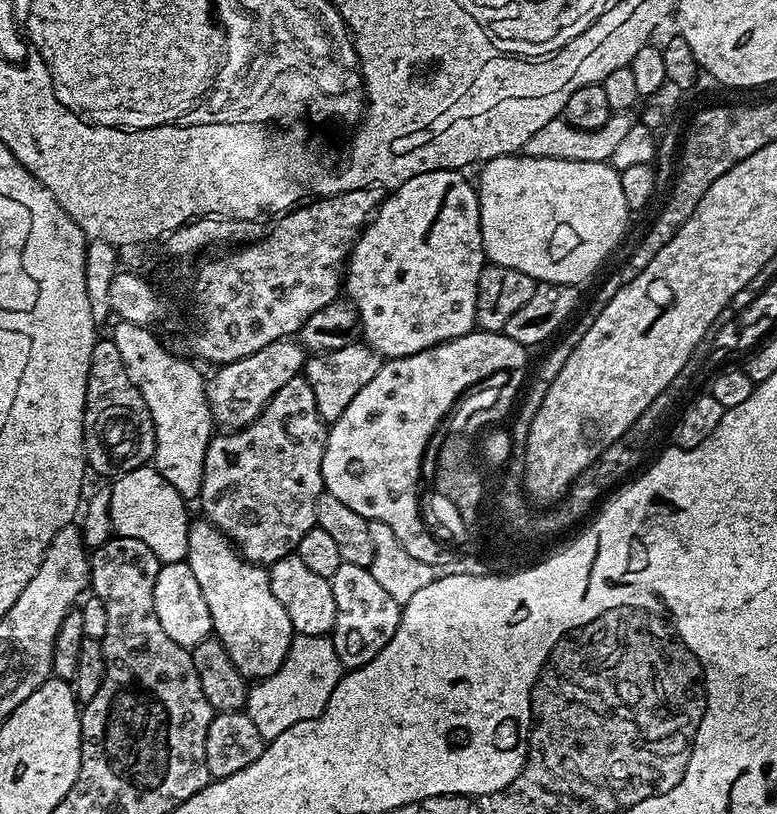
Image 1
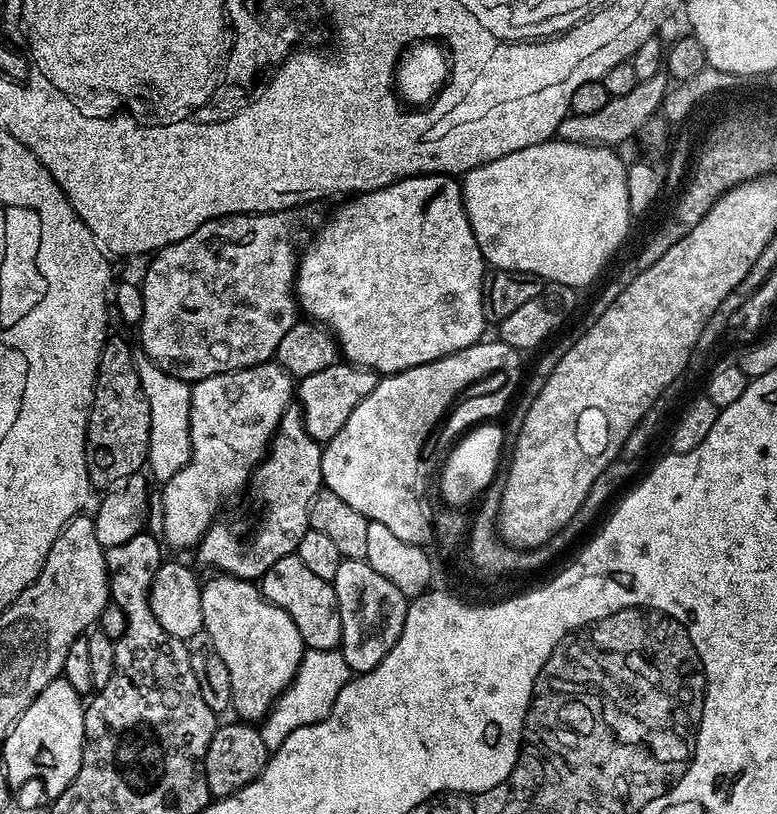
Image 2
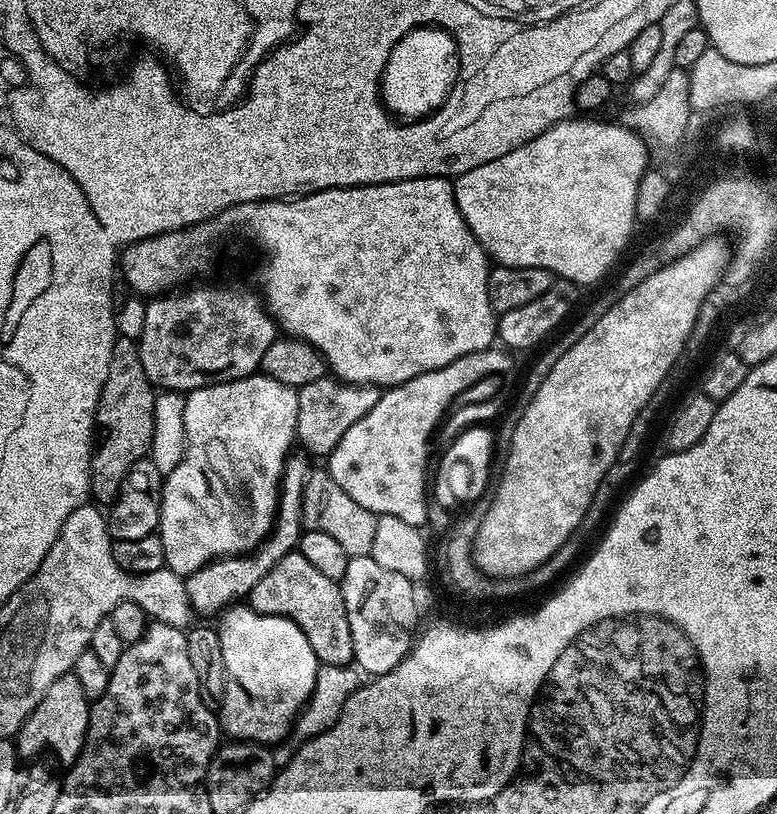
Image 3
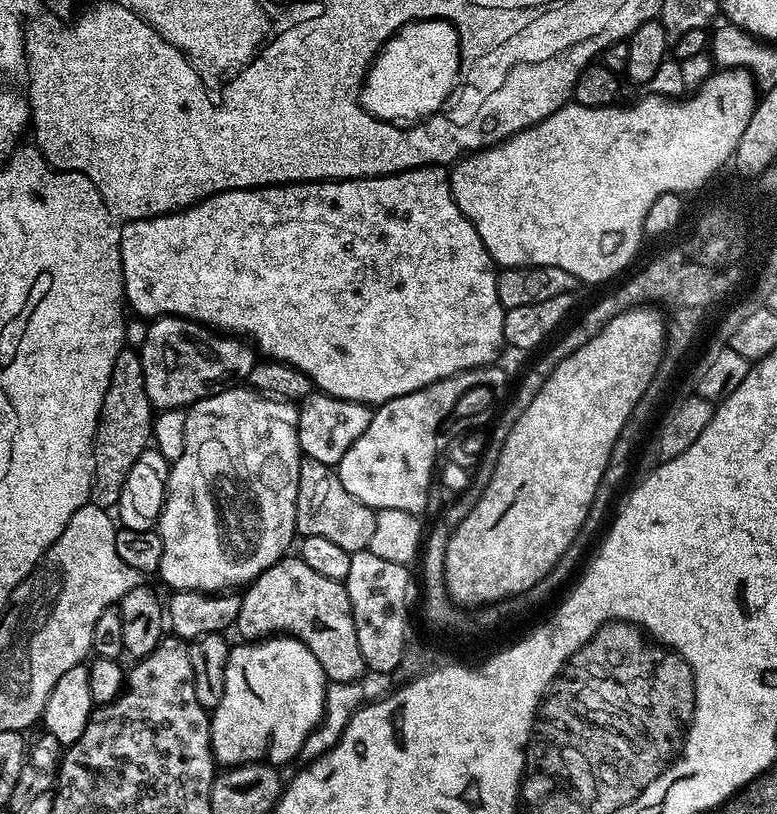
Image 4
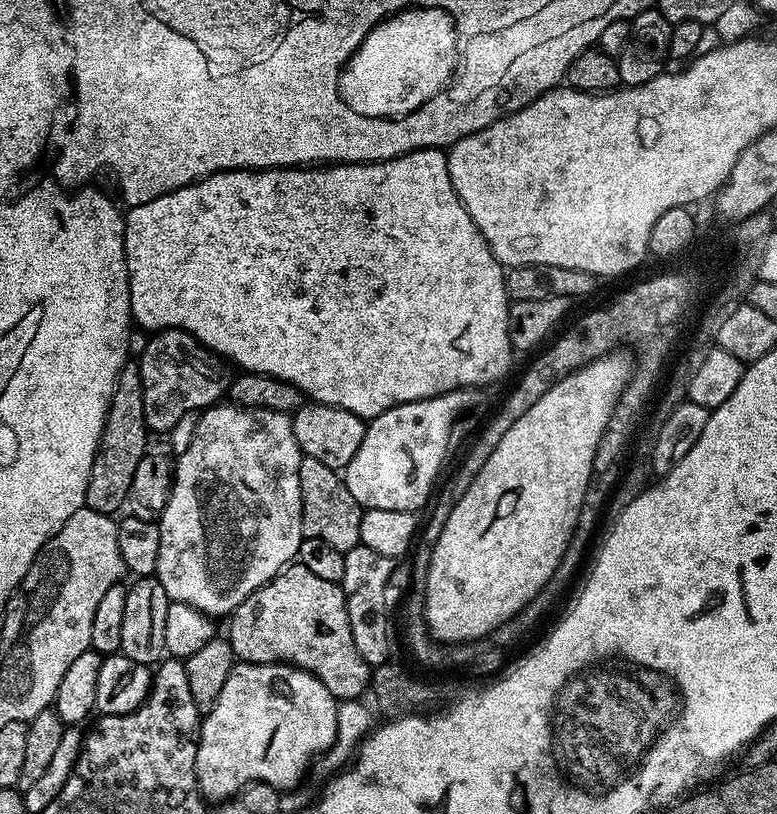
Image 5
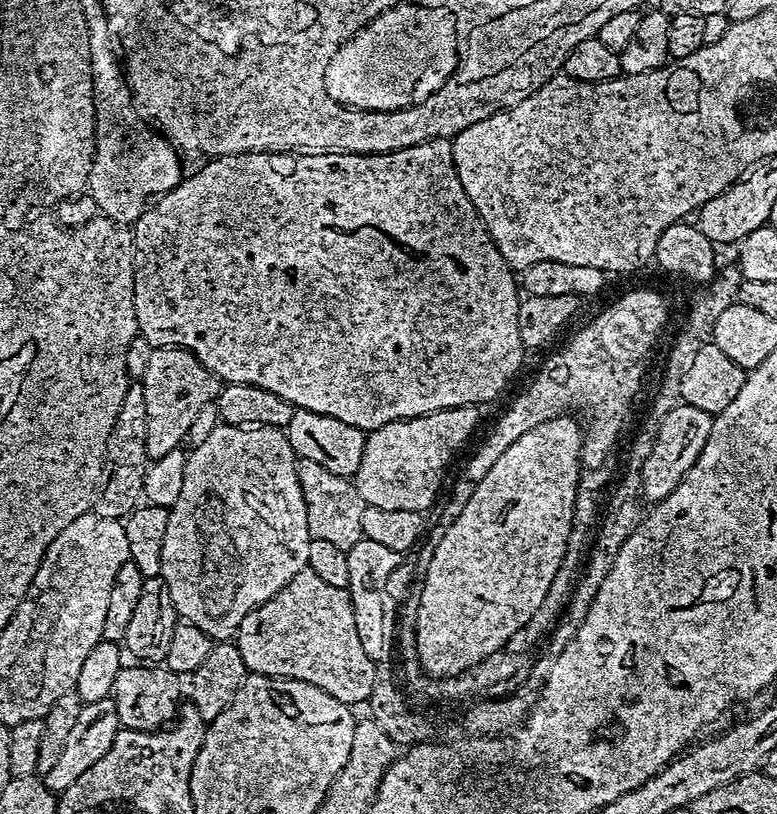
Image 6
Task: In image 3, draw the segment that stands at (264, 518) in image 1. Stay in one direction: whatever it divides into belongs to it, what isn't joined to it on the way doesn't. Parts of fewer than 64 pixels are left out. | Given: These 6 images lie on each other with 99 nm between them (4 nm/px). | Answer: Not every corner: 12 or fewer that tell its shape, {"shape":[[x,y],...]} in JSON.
{"shape":[[289,455],[276,522],[250,554],[184,577],[197,617],[243,601],[305,531],[309,457]]}

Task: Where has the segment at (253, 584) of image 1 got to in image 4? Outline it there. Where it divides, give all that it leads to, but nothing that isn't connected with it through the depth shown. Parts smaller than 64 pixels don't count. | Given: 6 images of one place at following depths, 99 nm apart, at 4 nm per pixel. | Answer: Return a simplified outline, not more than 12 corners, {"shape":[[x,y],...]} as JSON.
{"shape":[[292,636],[233,643],[211,713],[220,766],[281,766],[324,719]]}

